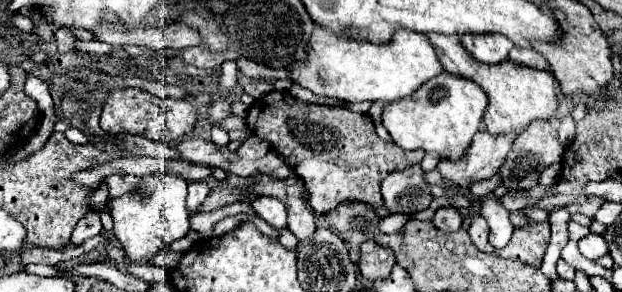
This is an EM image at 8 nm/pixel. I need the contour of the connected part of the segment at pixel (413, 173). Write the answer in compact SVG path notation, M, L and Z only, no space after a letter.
M414 164L402 172L392 172L382 182L382 198L390 212L416 214L430 206L432 192L424 174L420 164Z

